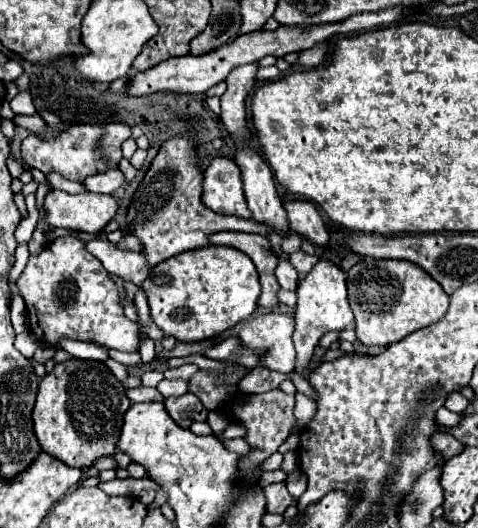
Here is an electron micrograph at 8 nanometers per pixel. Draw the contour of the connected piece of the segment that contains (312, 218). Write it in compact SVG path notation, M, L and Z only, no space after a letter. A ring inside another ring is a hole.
M294 199L294 201L284 203L284 209L288 213L288 223L294 233L306 237L310 243L314 243L318 247L326 247L328 231L324 227L324 221L314 203Z

